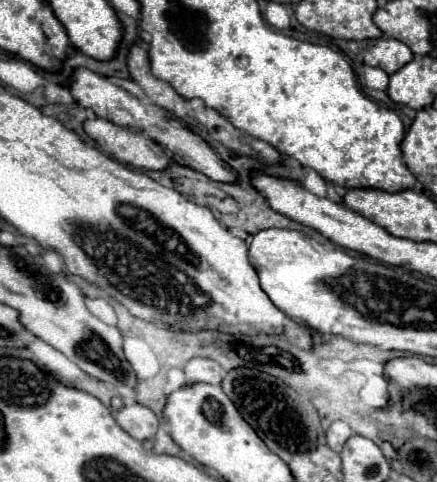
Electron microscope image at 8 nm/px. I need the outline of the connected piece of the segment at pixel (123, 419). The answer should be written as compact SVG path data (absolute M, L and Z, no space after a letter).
M142 404L122 406L120 410L112 412L112 416L120 424L120 428L124 428L132 438L136 438L140 442L148 440L156 434L158 418L150 408L146 408Z

